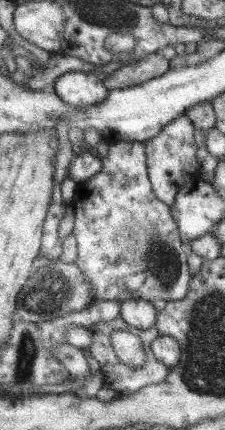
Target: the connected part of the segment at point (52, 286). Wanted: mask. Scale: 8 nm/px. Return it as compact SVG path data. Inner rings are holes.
M65 259L54 260L51 265L36 269L20 295L20 309L18 316L33 323L51 321L55 318L71 314L74 311L87 310L97 303L97 293L93 291L89 277L85 275L76 262L65 263Z

